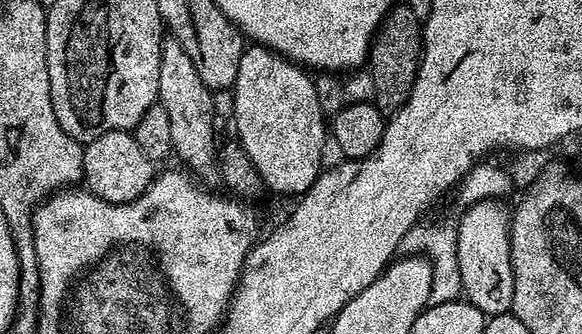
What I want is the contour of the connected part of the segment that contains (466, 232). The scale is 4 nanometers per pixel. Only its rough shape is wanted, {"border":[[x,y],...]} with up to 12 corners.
{"border":[[509,207],[459,215],[460,284],[479,310],[514,300]]}

